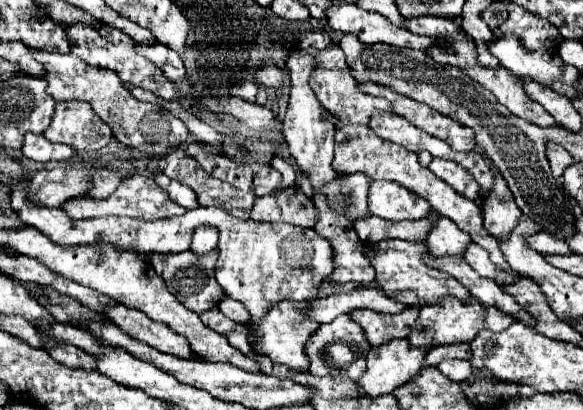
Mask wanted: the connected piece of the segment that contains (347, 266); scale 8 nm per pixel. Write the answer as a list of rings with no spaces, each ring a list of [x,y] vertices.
[[[320,193],[314,195],[314,205],[318,209],[318,223],[316,223],[314,229],[316,229],[318,235],[322,235],[324,239],[328,239],[332,243],[332,247],[334,247],[334,273],[332,273],[332,277],[328,277],[328,281],[332,281],[332,283],[350,283],[350,281],[370,283],[370,281],[374,281],[376,271],[372,269],[372,265],[368,263],[368,259],[360,251],[362,241],[358,239],[352,221],[344,219],[340,213],[332,211],[330,205],[328,205],[328,201],[326,201],[326,197],[320,195]]]

